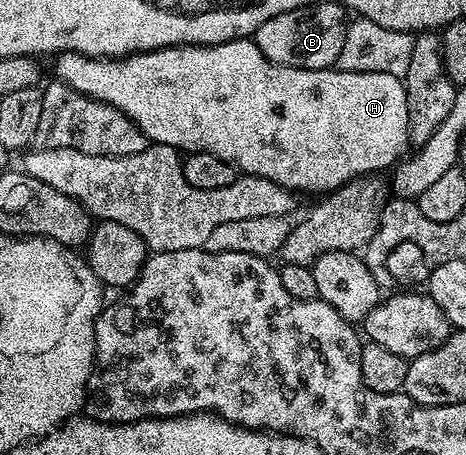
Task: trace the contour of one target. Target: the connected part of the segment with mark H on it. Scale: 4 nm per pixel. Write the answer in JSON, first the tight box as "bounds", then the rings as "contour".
{"bounds":[55,37,411,196],"contour":[[[252,37],[236,38],[214,46],[165,46],[161,50],[147,50],[144,54],[127,54],[124,58],[88,58],[82,54],[62,52],[56,55],[55,62],[57,62],[56,77],[60,81],[75,92],[86,94],[88,98],[94,98],[119,108],[119,112],[123,112],[148,136],[150,143],[158,146],[170,146],[171,149],[178,152],[191,154],[211,152],[211,156],[219,156],[219,160],[227,160],[227,164],[236,166],[242,175],[254,174],[263,180],[271,180],[288,190],[300,192],[302,195],[305,193],[324,196],[338,190],[353,178],[388,171],[411,146],[409,121],[407,120],[407,92],[402,79],[387,76],[387,72],[347,72],[336,68],[300,70],[290,66],[280,66],[267,60],[267,56],[263,56],[263,52],[259,52],[256,41]]]}

